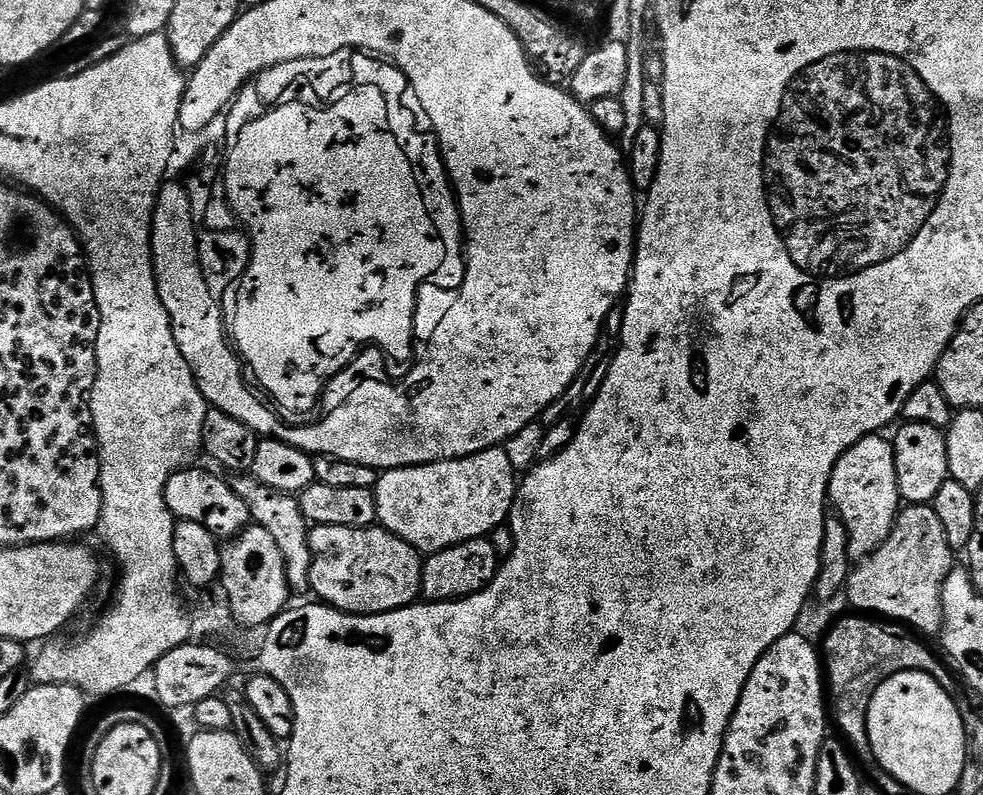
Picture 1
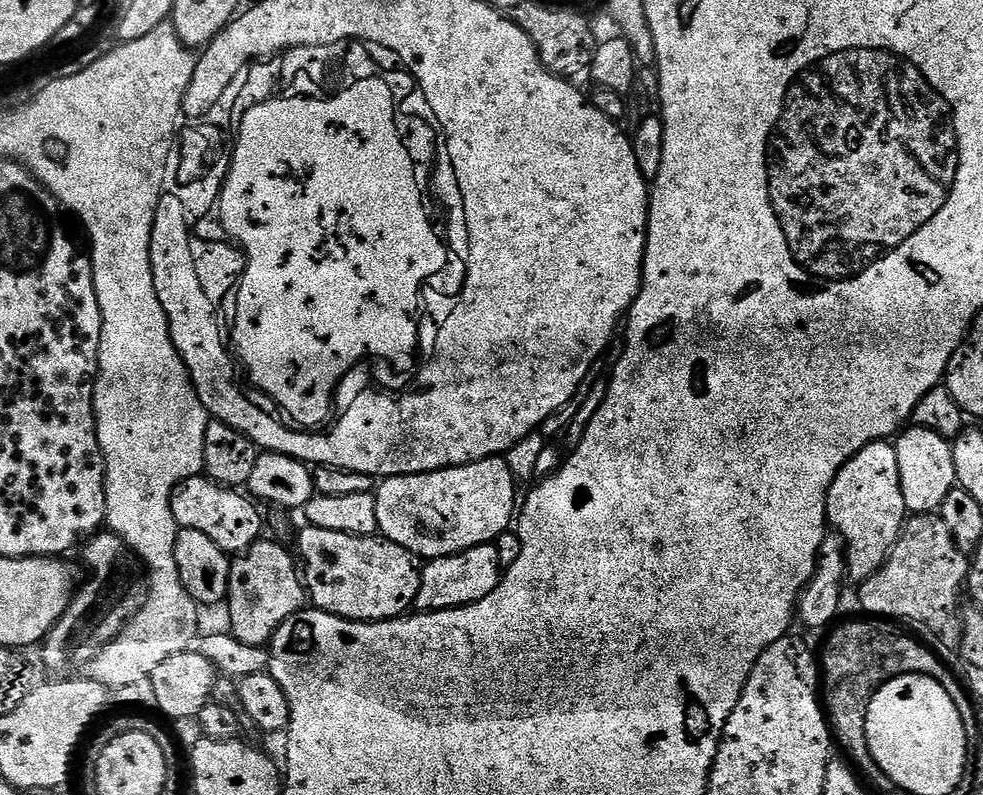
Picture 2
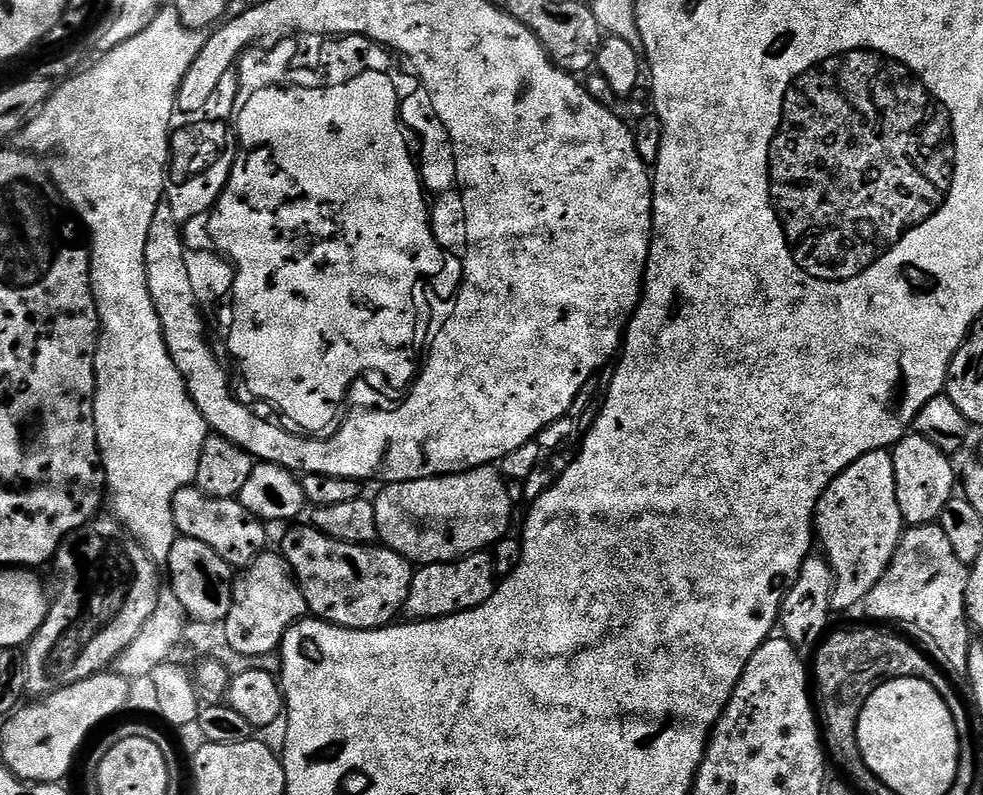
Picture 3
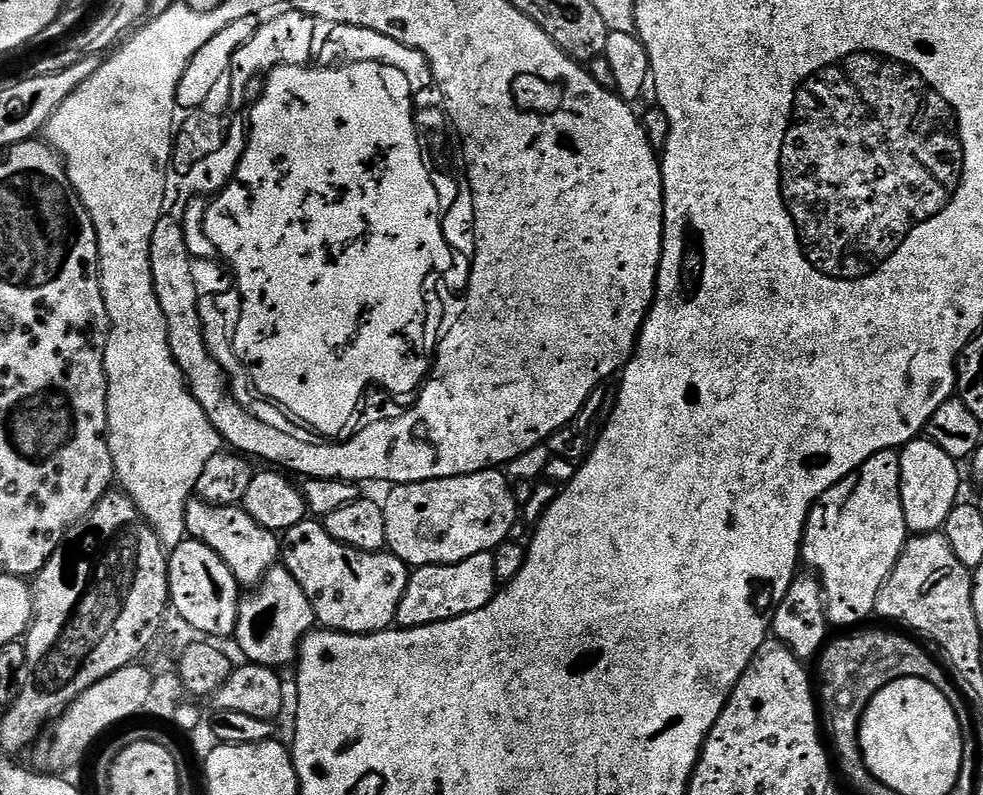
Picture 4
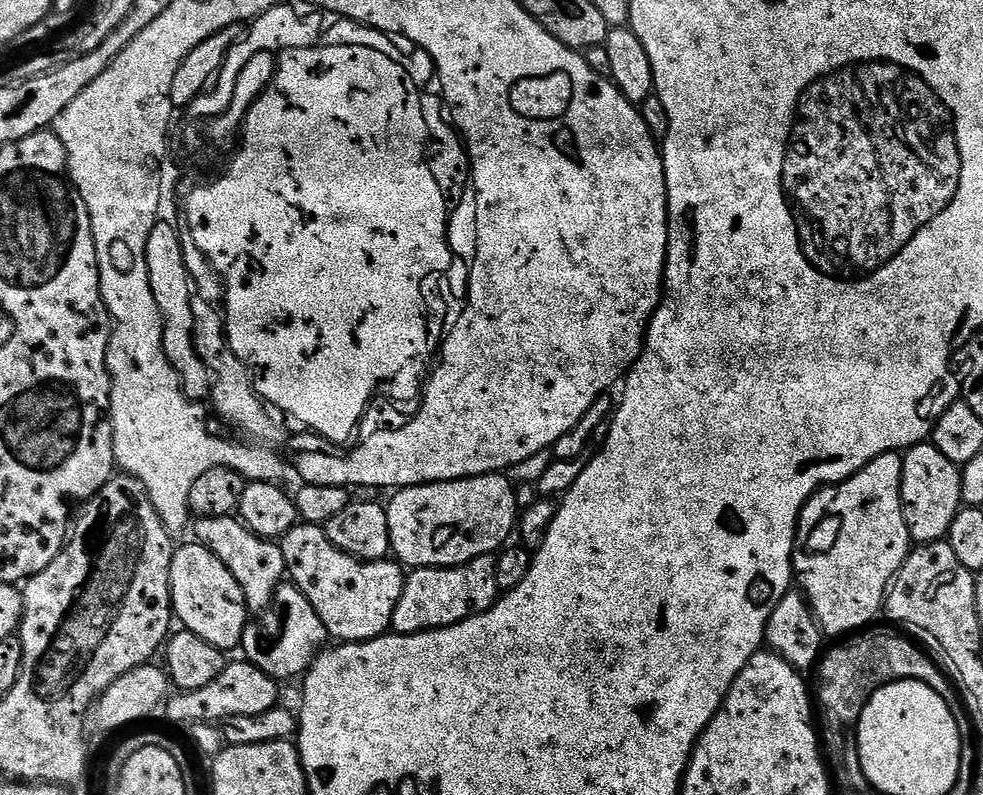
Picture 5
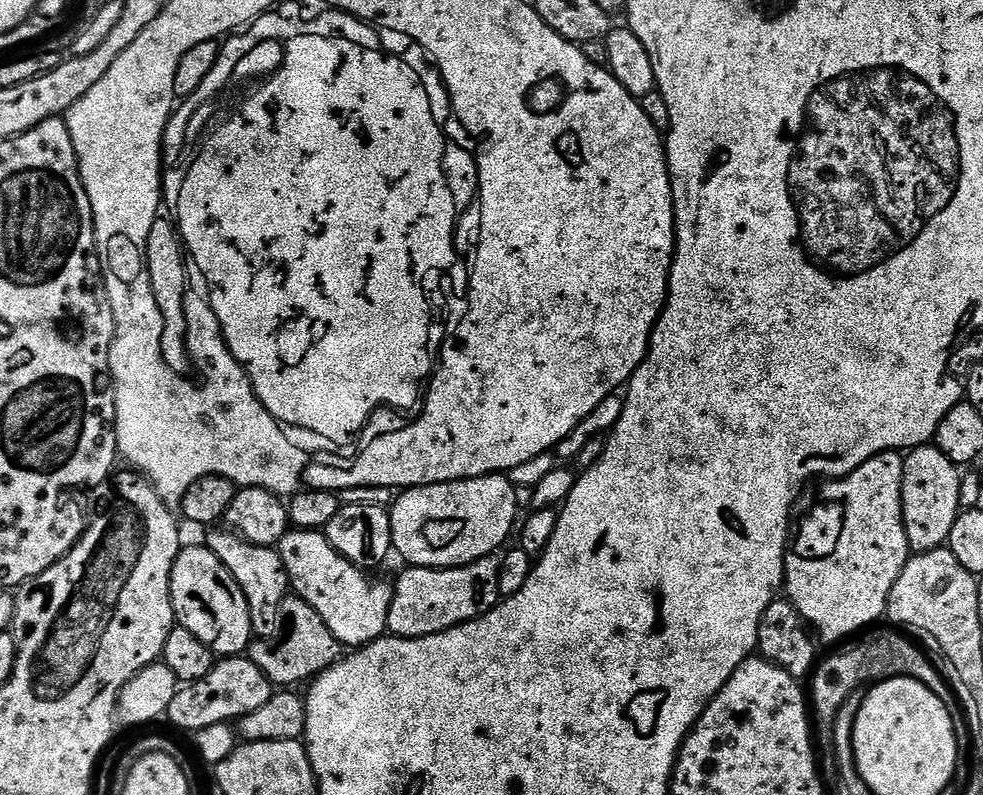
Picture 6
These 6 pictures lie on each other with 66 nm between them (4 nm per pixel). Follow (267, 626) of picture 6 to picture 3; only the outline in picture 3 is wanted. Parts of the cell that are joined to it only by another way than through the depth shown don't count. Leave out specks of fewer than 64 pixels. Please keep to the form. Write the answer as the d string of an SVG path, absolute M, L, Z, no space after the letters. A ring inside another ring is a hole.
M189 486L178 490L172 509L177 533L181 537L189 536L210 546L233 570L247 568L269 547L265 521L240 504L239 499L214 498L195 486Z

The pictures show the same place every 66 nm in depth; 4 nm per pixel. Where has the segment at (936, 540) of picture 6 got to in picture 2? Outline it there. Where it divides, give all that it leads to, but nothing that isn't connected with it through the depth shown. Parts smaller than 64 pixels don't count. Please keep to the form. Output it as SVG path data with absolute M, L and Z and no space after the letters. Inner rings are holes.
M908 426L895 437L894 447L898 454L898 474L905 509L912 514L939 513L942 502L946 502L946 494L957 487L951 443L934 434L934 430Z

